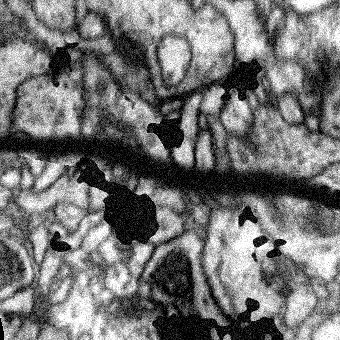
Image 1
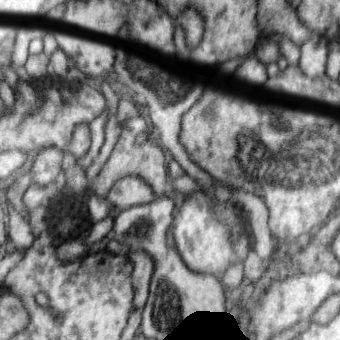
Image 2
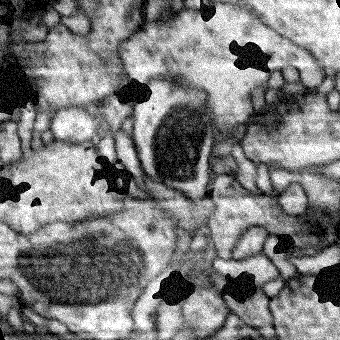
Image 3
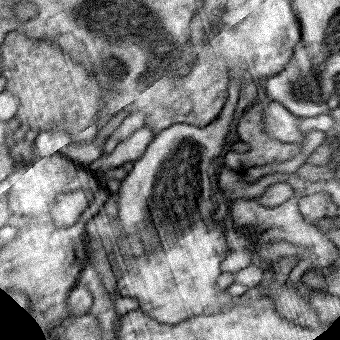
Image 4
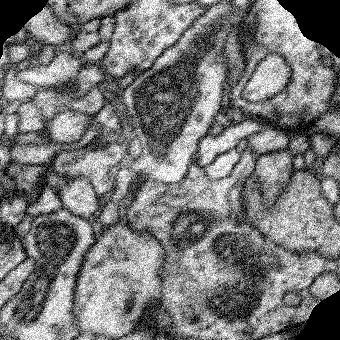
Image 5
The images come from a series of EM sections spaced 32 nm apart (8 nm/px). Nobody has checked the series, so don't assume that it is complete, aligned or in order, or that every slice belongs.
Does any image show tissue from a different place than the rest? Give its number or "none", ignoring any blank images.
none

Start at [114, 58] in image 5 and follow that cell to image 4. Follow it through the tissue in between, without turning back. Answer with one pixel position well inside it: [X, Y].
[172, 283]

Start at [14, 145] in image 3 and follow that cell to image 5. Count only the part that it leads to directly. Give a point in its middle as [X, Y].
[330, 189]

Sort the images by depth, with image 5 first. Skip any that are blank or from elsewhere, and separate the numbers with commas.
5, 1, 4, 2, 3

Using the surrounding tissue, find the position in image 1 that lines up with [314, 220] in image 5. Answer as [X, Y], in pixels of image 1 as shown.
[303, 146]

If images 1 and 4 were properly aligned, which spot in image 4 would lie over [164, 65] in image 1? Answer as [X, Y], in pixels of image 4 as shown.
[78, 211]

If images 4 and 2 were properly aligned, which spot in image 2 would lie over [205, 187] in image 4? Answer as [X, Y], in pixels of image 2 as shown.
[133, 86]

